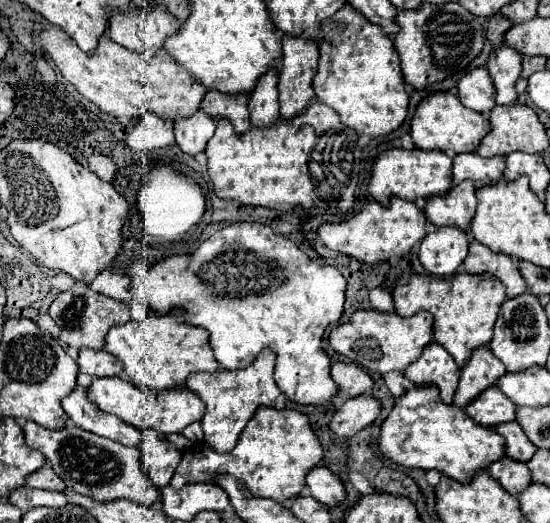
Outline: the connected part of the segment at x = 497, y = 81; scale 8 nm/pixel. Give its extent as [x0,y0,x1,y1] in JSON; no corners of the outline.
[487,46,523,106]

